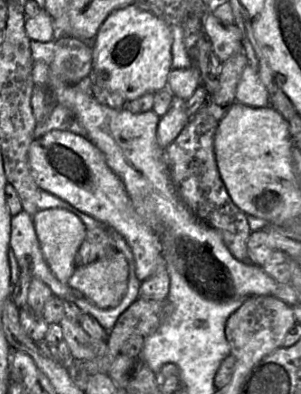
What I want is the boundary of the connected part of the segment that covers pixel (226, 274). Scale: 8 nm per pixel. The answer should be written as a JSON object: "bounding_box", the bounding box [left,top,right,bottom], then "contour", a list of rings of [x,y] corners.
{"bounding_box":[34,62,277,303],"contour":[[[34,62],[35,85],[48,86],[57,102],[75,113],[87,138],[103,153],[108,166],[121,179],[136,216],[158,239],[168,272],[179,273],[193,291],[216,303],[274,295],[277,282],[259,265],[236,259],[221,234],[199,220],[180,198],[170,175],[165,149],[157,142],[160,117],[153,110],[135,114],[126,108],[117,110],[103,106],[93,95],[76,91],[76,85],[50,81],[49,68],[44,62]]]}

